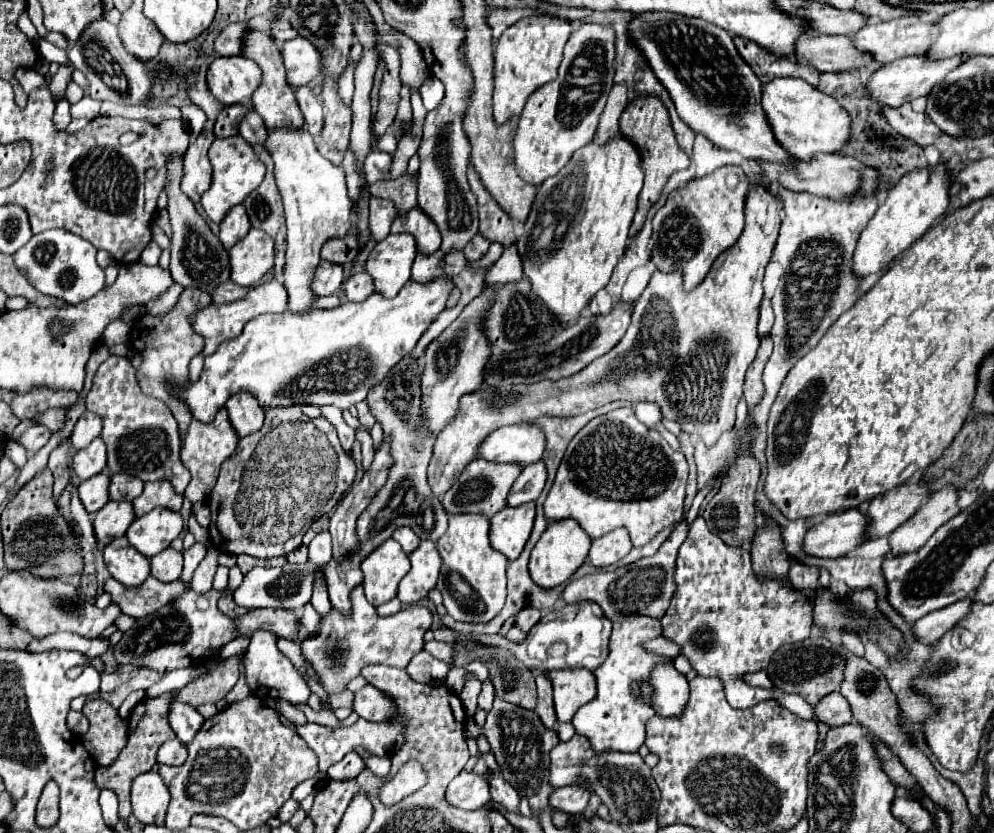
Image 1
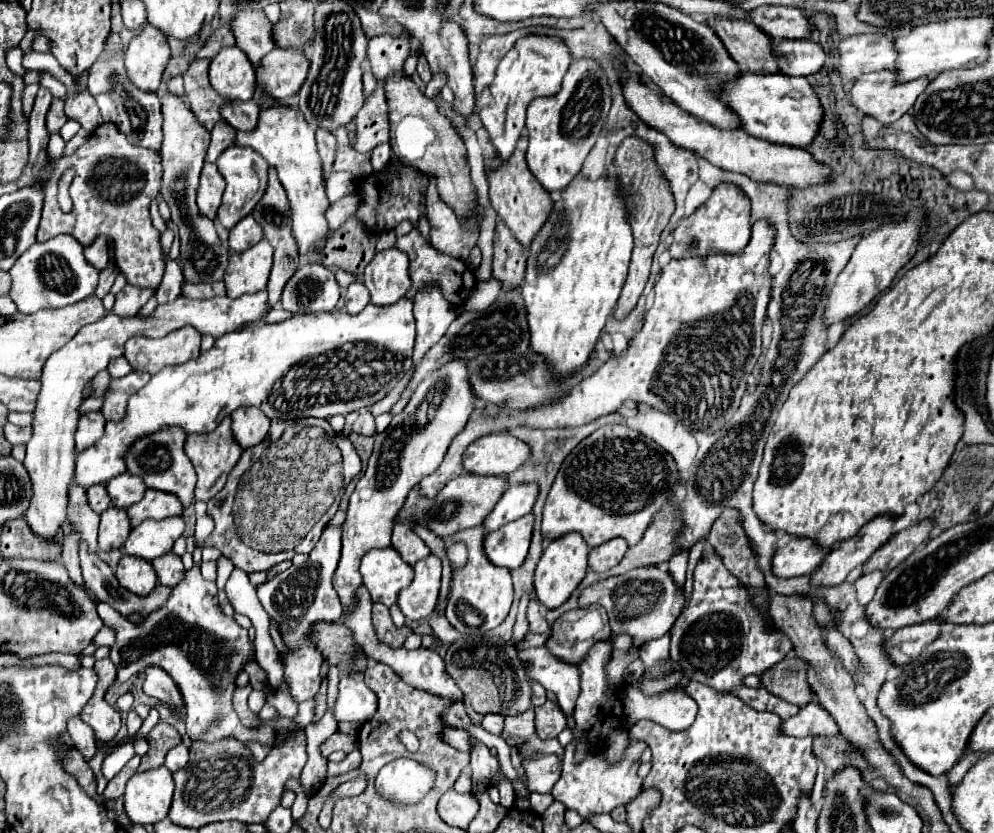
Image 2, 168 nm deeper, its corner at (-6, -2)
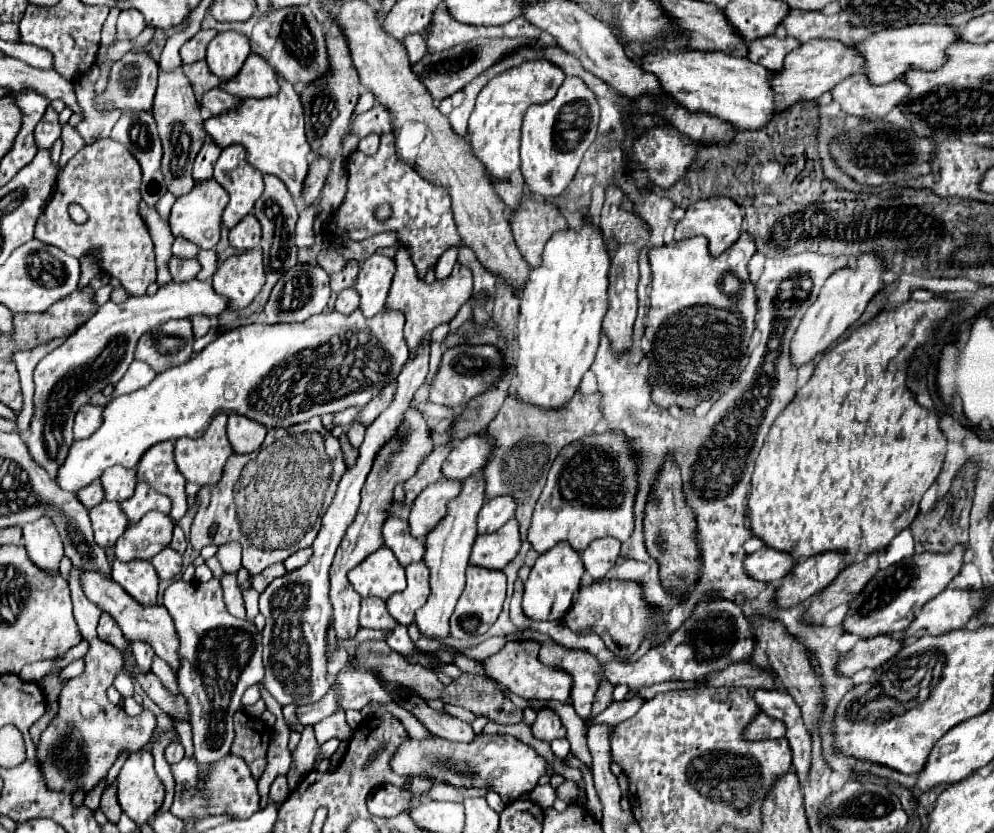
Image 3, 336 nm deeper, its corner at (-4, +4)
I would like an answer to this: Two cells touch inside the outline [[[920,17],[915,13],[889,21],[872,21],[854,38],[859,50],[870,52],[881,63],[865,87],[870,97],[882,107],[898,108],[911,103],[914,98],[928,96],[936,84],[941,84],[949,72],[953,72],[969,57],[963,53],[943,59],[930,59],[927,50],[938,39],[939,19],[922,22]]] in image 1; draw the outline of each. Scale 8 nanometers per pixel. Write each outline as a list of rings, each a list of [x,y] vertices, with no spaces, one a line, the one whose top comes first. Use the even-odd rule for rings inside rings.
[[[910,14],[889,21],[872,21],[862,28],[854,38],[855,46],[859,50],[870,52],[881,65],[894,63],[906,56],[927,53],[930,45],[938,39],[939,19],[922,22],[920,15]]]
[[[927,53],[922,55],[906,56],[894,63],[881,65],[879,70],[873,74],[865,87],[870,97],[877,101],[882,107],[898,108],[905,103],[911,103],[914,98],[928,96],[933,91],[936,84],[941,84],[949,72],[953,72],[969,56],[966,53],[956,54],[956,56],[943,59],[930,59]]]

